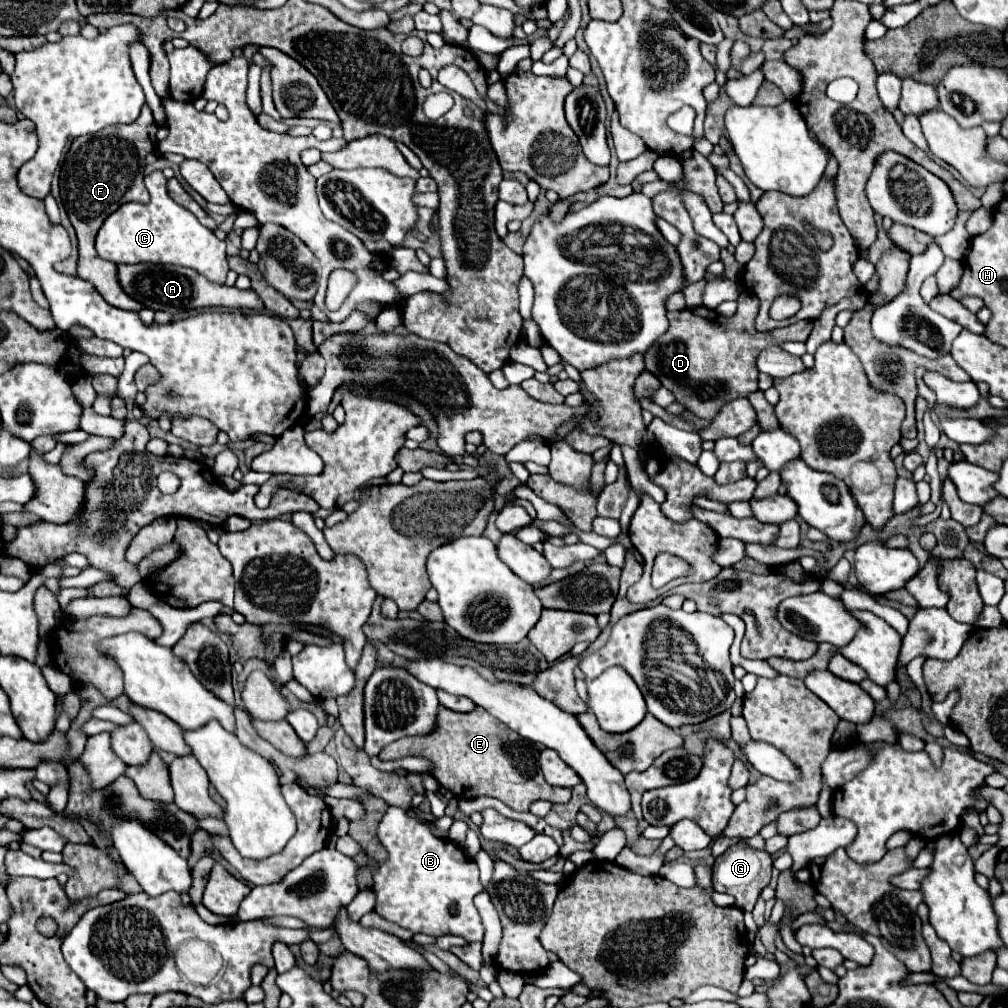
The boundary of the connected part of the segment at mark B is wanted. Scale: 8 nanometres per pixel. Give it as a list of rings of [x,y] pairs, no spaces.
[[[389,807],[377,827],[379,843],[387,849],[387,859],[377,863],[365,851],[355,855],[357,867],[371,867],[375,907],[383,919],[425,935],[461,935],[469,943],[483,941],[485,929],[473,897],[481,893],[479,869],[467,851],[449,839],[435,837],[427,825],[399,807]]]

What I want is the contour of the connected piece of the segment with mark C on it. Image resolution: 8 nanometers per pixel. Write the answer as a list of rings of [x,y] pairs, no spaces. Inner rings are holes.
[[[153,171],[151,175],[145,177],[145,185],[147,191],[151,195],[149,203],[125,203],[123,207],[119,207],[113,215],[109,215],[105,219],[105,223],[101,225],[99,233],[97,233],[97,253],[113,263],[173,263],[173,265],[183,265],[189,269],[199,271],[201,275],[205,275],[209,281],[224,284],[227,277],[227,253],[225,253],[225,241],[217,239],[215,233],[207,227],[203,227],[197,217],[187,211],[185,207],[177,205],[169,195],[167,195],[167,179],[161,171]]]

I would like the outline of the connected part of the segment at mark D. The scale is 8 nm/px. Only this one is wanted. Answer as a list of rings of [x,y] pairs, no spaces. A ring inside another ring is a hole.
[[[745,291],[737,299],[739,307],[733,317],[723,317],[707,307],[693,307],[675,313],[667,313],[669,329],[647,349],[645,367],[653,373],[663,387],[667,387],[679,405],[701,419],[713,419],[715,411],[731,399],[745,397],[757,391],[755,359],[767,345],[781,345],[785,341],[807,341],[813,323],[797,321],[783,329],[759,333],[755,329],[755,315],[759,311],[759,299]]]

